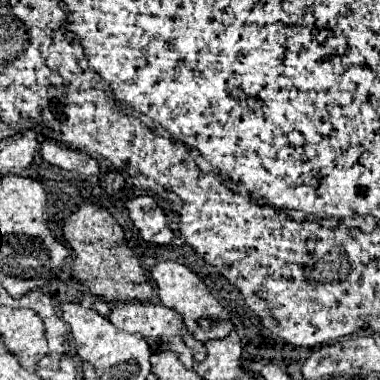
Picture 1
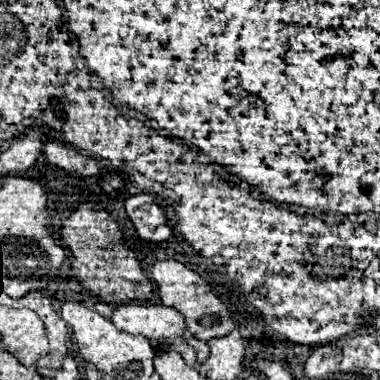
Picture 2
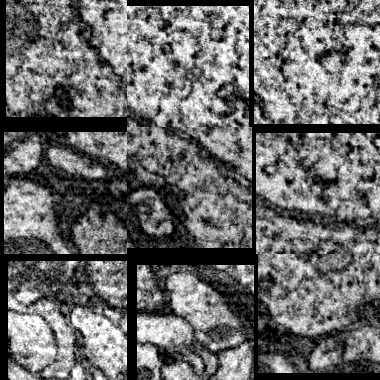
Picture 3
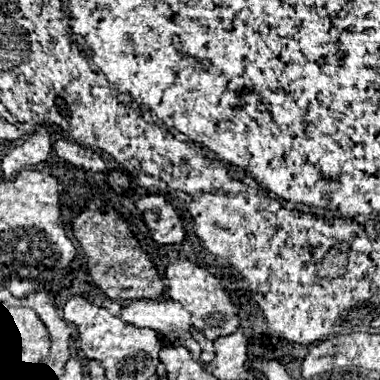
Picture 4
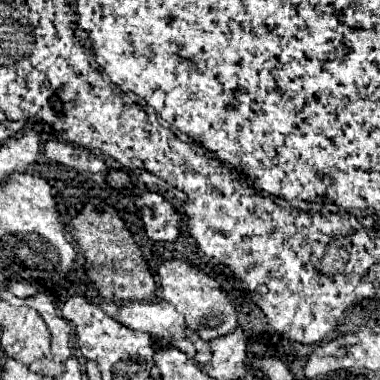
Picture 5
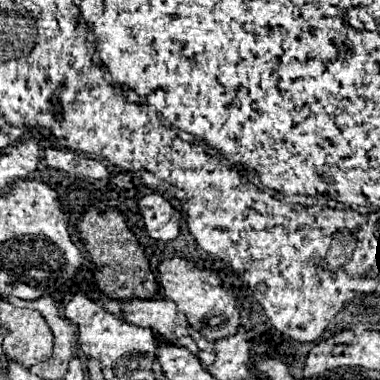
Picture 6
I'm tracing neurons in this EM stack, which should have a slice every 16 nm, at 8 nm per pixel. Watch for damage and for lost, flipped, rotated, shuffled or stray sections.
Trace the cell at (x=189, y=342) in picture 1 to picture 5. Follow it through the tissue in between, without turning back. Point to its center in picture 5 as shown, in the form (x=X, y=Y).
(x=203, y=350)

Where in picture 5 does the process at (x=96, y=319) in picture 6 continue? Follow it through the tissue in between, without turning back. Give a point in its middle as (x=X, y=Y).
(x=125, y=357)

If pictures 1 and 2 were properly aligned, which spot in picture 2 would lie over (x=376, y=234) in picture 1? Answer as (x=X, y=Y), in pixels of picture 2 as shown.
(x=379, y=232)

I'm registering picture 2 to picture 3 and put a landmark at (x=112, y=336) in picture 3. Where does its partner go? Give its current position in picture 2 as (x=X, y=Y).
(x=105, y=331)

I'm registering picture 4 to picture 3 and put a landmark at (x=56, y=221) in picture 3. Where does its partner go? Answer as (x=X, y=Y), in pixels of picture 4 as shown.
(x=56, y=212)

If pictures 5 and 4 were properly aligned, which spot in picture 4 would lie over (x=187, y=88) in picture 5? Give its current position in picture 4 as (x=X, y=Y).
(x=188, y=85)

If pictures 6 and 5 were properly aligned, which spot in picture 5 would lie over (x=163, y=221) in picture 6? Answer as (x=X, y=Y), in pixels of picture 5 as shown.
(x=164, y=221)

